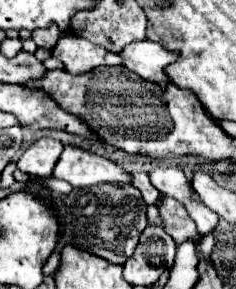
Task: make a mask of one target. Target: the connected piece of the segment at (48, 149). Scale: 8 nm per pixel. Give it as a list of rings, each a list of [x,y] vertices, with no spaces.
[[[40,138],[30,144],[30,148],[20,156],[16,166],[30,176],[52,176],[52,168],[62,152],[64,144],[54,138]]]

